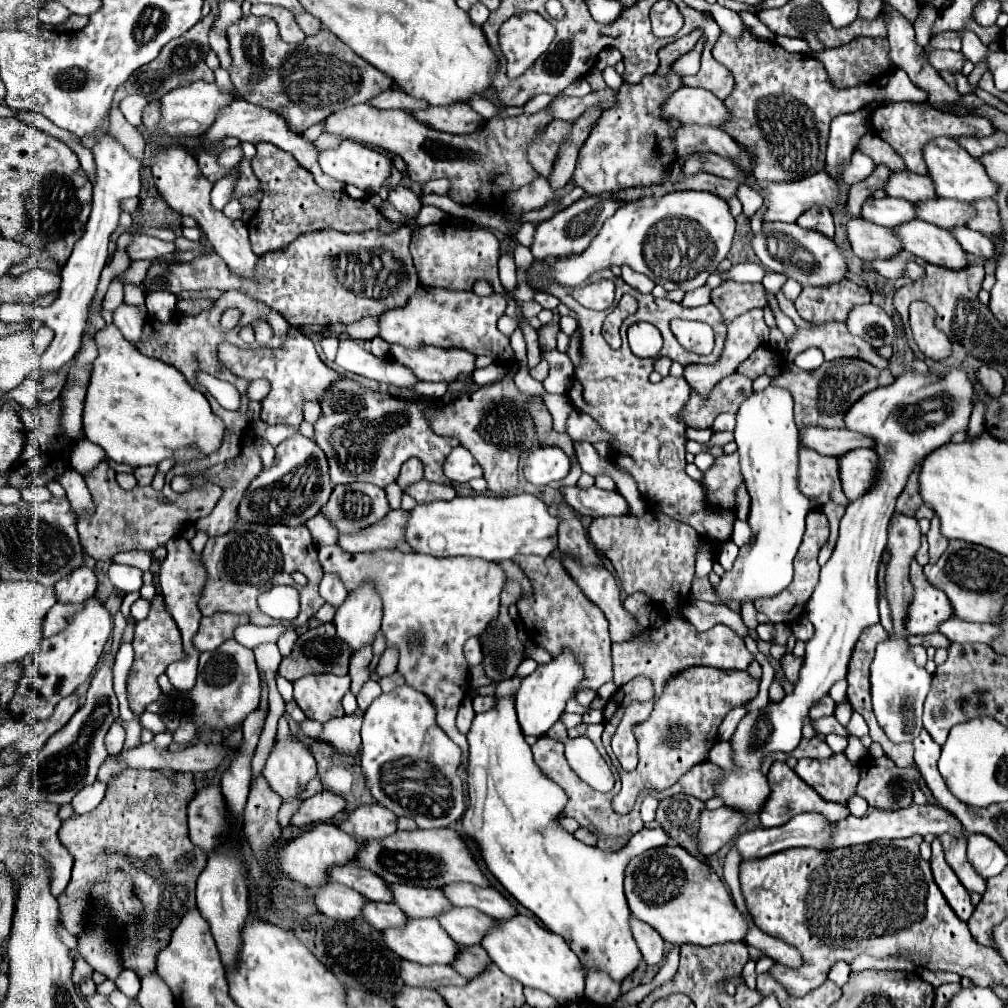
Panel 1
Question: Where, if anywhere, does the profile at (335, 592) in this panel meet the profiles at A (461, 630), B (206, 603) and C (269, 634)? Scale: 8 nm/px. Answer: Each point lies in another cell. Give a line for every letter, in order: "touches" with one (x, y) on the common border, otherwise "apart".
A: touches (340, 577)
B: touches (318, 590)
C: apart

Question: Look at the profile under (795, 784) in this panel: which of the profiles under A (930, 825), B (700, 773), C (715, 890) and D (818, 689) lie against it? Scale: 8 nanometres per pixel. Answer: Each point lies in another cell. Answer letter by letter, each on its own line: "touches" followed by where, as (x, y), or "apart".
A: touches (841, 819)
B: apart
C: apart
D: touches (768, 794)

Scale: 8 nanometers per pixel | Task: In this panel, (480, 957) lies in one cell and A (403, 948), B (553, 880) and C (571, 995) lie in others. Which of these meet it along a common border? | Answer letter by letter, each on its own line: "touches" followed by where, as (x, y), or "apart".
A: touches (457, 955)
B: apart
C: touches (486, 953)

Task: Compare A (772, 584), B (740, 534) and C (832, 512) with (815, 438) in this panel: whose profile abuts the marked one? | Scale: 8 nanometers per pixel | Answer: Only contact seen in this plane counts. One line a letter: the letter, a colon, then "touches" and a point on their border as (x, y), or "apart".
A: touches (799, 437)
B: apart
C: apart

